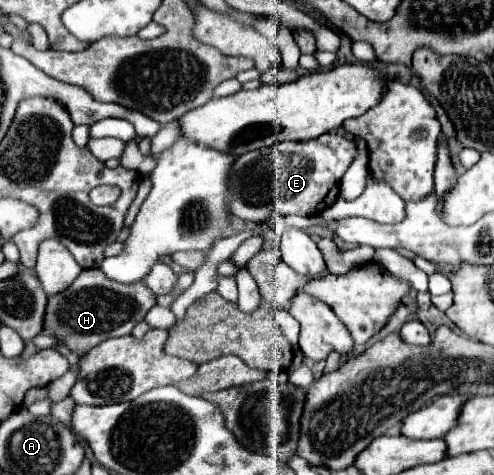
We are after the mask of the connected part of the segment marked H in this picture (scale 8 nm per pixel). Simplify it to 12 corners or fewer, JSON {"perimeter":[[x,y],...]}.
{"perimeter":[[84,269],[42,333],[82,357],[130,335],[156,295]]}

